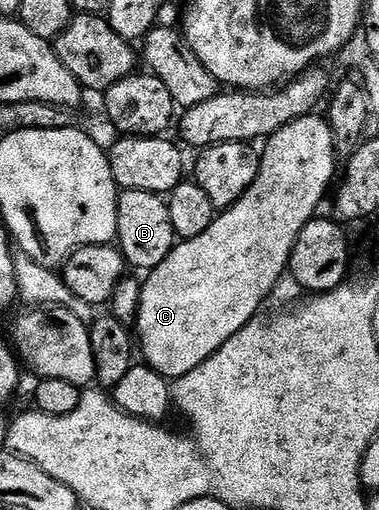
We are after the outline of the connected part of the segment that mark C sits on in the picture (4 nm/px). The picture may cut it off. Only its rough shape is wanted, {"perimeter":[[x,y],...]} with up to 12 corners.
{"perimeter":[[312,113],[251,188],[142,280],[137,343],[168,381],[260,314],[335,175]]}

